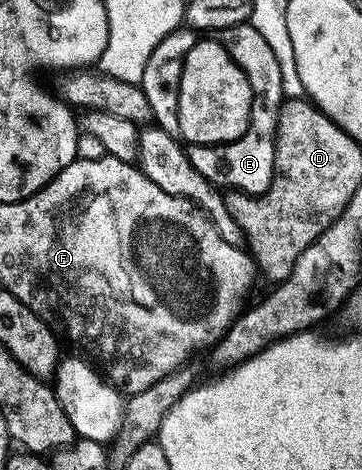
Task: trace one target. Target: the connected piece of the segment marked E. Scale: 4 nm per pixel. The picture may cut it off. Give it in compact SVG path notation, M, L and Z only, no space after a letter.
M250 23L218 30L217 40L227 48L245 73L252 88L251 122L243 137L221 145L192 145L186 150L189 163L212 185L223 191L238 191L244 195L262 195L275 178L275 136L279 127L279 112L285 100L282 91L280 64L264 36Z

